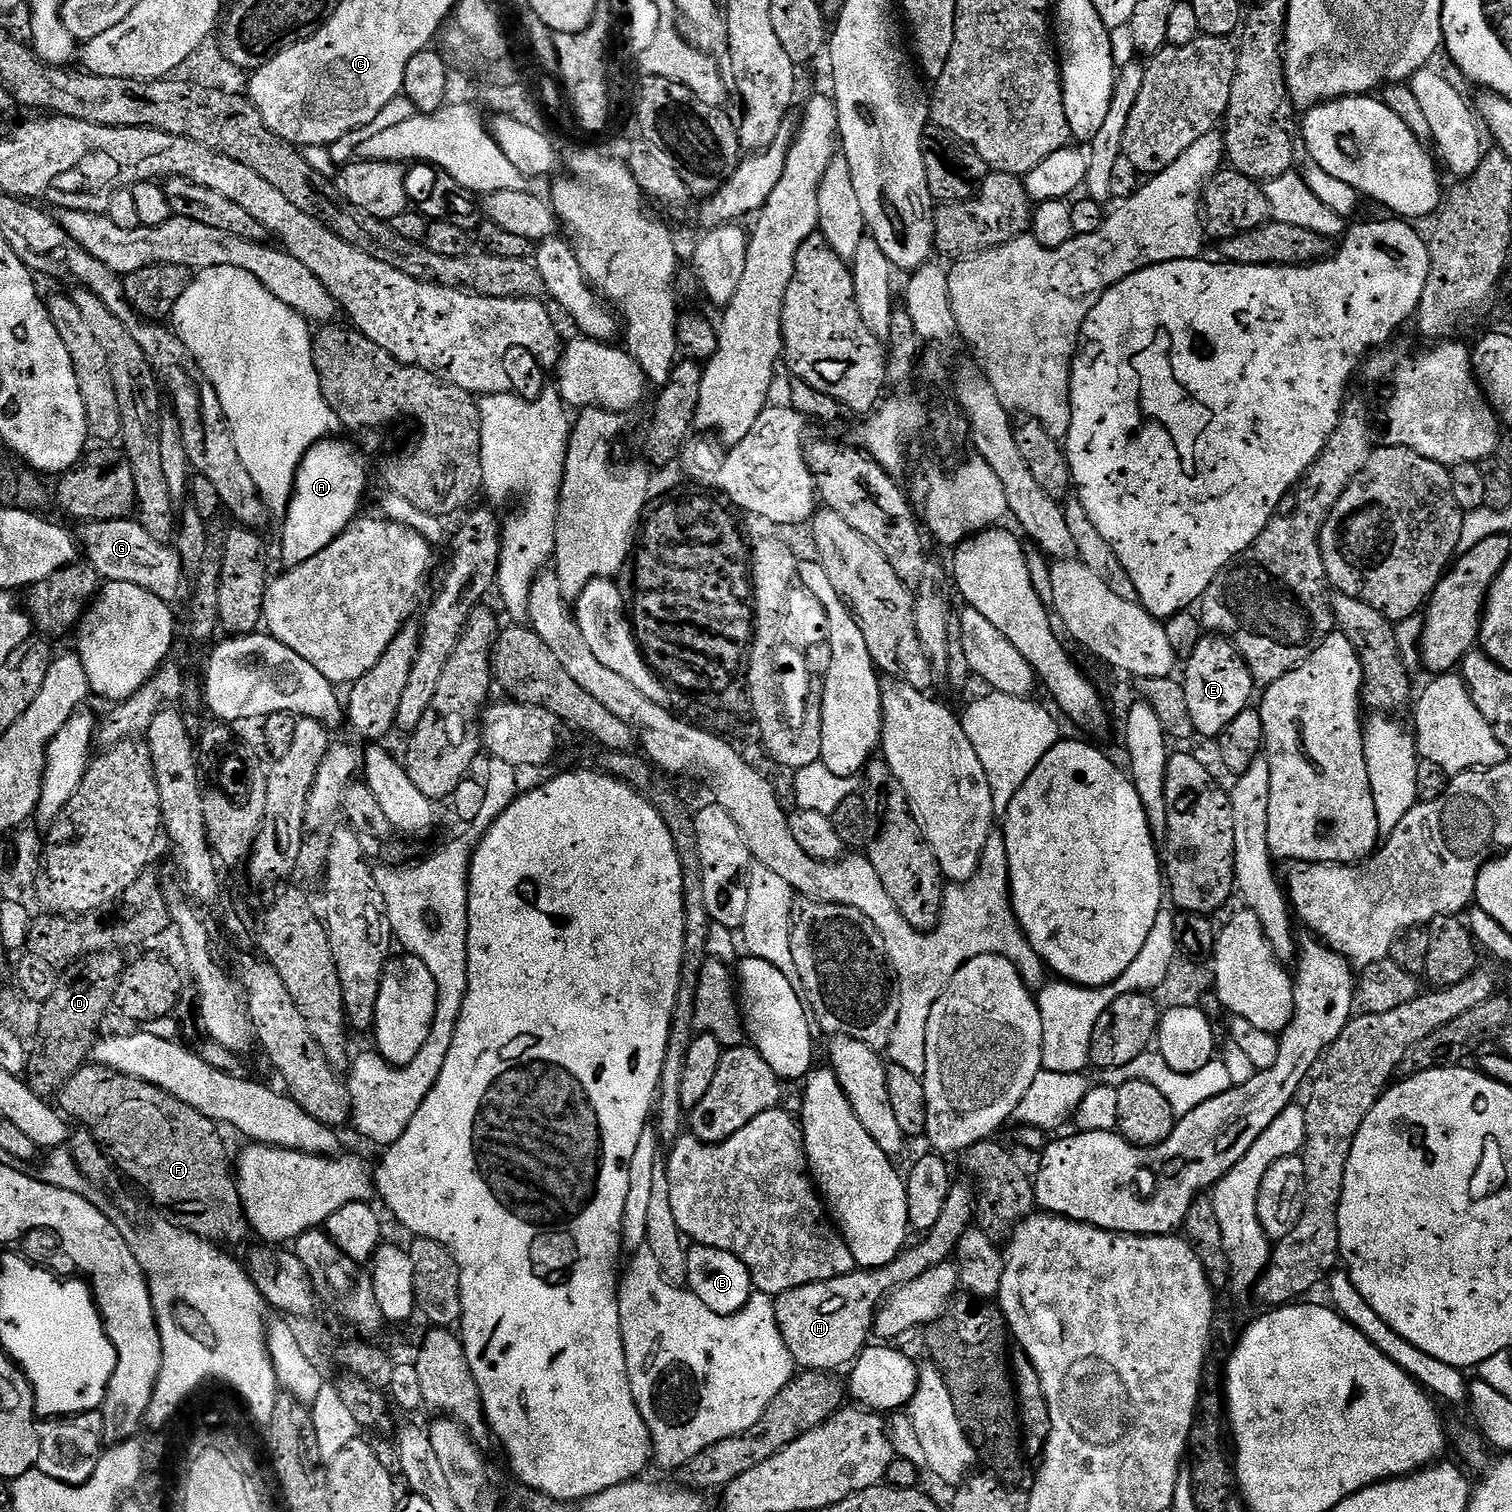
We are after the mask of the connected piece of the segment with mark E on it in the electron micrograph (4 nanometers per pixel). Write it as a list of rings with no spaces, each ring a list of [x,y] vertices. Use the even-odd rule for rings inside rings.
[[[1205,634],[1185,664],[1188,665],[1184,668],[1182,683],[1186,690],[1186,704],[1190,706],[1190,718],[1201,737],[1219,738],[1222,730],[1226,730],[1226,726],[1253,703],[1254,681],[1248,663],[1225,636]]]

